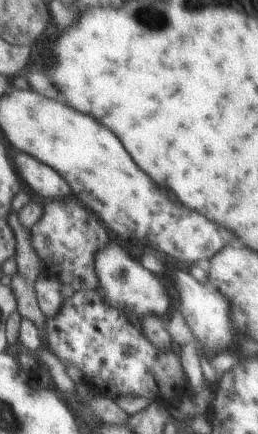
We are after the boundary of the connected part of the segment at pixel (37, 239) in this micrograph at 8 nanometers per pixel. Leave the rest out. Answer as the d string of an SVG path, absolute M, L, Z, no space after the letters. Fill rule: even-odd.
M65 197L65 199L55 199L47 201L43 205L43 217L38 219L30 235L32 236L32 246L36 249L36 254L43 264L47 261L47 239L51 237L51 259L63 259L63 273L67 275L57 275L58 281L67 288L68 291L95 290L98 291L98 279L95 271L96 253L111 241L107 227L91 213L87 211L77 197Z

